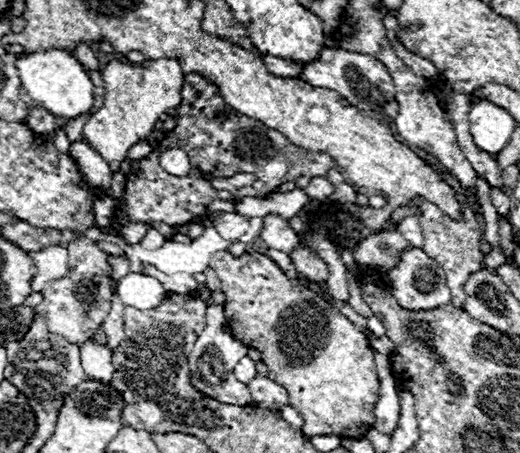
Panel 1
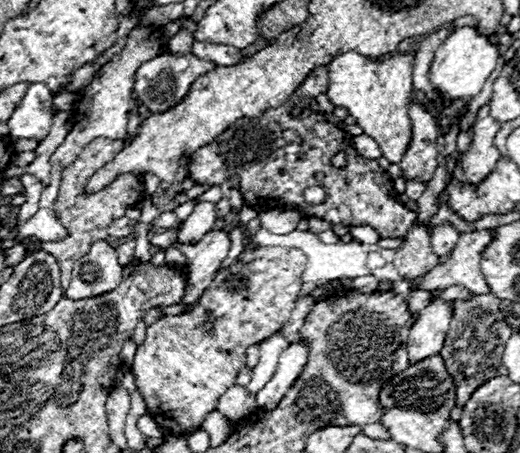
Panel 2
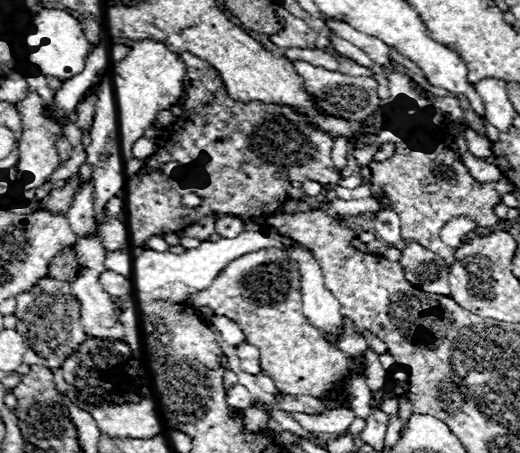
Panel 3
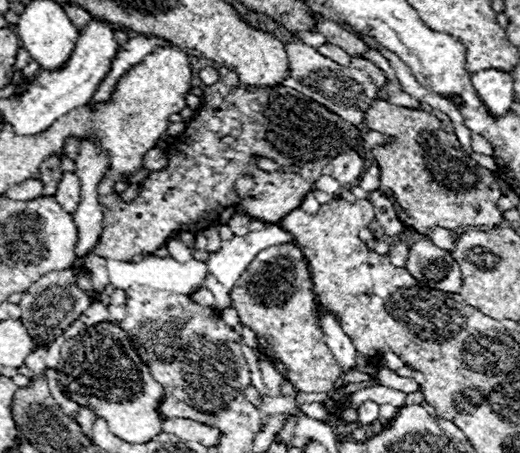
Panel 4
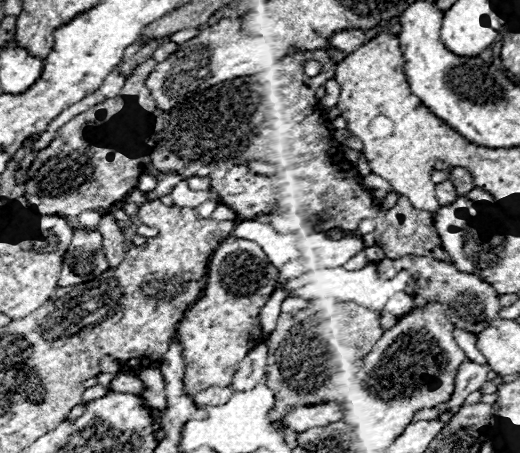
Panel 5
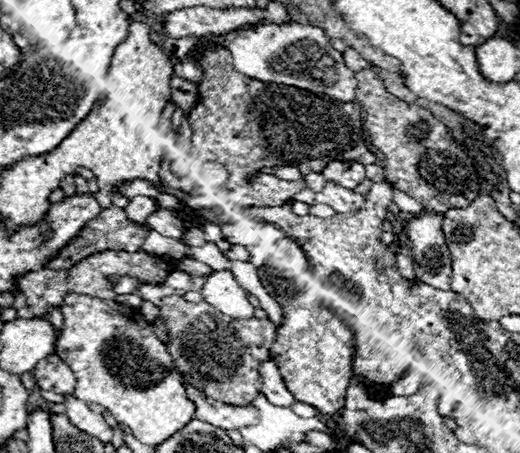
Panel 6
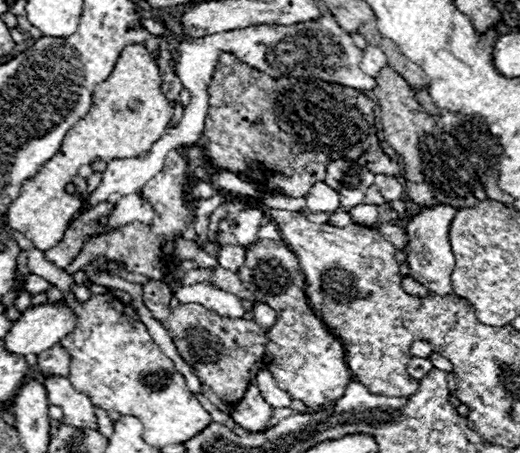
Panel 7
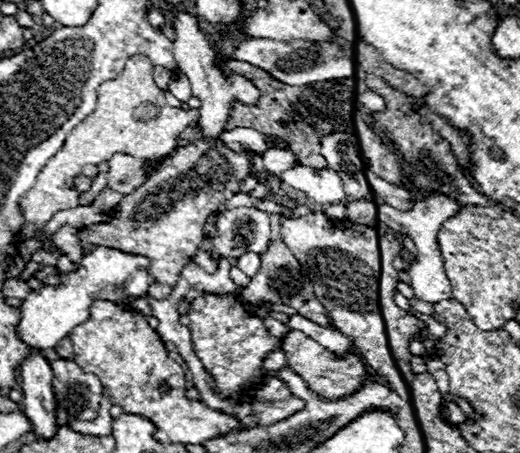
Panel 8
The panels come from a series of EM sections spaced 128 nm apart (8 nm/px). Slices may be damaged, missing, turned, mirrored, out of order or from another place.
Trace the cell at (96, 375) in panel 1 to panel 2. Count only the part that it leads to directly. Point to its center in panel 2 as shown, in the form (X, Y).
(428, 332)

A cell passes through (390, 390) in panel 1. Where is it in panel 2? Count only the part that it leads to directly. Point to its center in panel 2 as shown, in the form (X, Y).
(147, 428)

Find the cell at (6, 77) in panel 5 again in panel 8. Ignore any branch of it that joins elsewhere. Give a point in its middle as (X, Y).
(514, 38)

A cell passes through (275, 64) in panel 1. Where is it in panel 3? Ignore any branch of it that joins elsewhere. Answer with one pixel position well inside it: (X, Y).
(317, 58)

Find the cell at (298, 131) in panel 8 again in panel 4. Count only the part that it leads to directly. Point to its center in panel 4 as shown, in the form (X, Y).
(308, 139)

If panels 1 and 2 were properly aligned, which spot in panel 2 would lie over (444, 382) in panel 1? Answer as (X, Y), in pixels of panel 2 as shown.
(76, 383)

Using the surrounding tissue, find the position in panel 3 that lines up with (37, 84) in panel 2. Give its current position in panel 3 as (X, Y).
(489, 85)

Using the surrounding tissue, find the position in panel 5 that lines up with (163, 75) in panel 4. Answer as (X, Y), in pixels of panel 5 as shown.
(357, 73)

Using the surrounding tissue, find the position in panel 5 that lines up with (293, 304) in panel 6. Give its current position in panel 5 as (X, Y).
(237, 297)

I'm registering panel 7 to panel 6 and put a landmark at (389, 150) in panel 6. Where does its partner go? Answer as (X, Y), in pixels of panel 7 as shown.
(395, 161)

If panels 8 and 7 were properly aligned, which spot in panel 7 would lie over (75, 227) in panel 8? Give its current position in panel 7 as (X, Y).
(79, 230)

